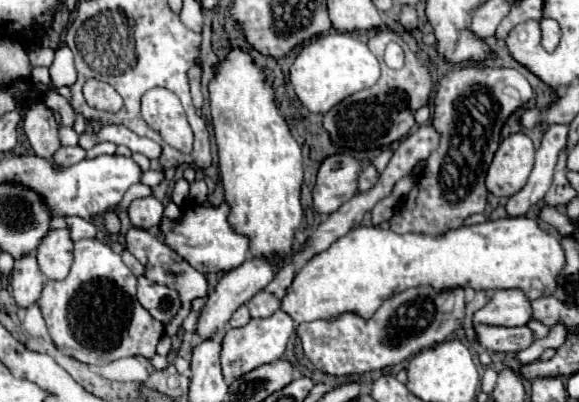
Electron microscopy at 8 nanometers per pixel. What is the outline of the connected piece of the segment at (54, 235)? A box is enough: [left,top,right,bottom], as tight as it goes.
[37,228,73,280]

